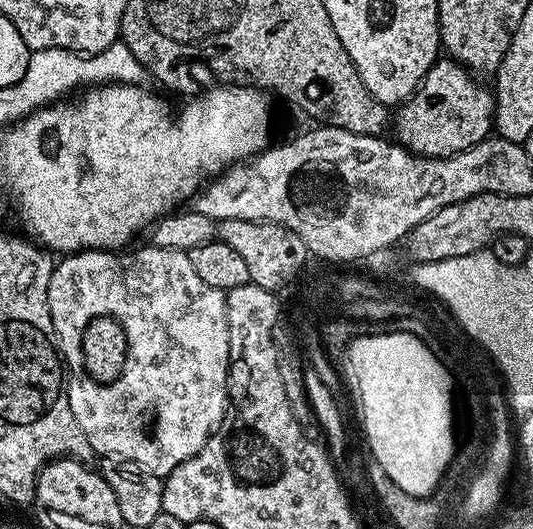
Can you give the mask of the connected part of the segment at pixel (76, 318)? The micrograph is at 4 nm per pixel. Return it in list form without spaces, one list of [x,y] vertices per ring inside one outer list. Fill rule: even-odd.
[[[146,244],[146,245],[145,245],[145,246],[144,246],[144,248],[145,248],[145,249],[137,249],[137,250],[135,250],[135,251],[134,251],[134,253],[125,253],[125,252],[129,252],[129,251],[106,251],[106,250],[104,250],[104,249],[91,249],[91,250],[88,250],[88,251],[82,251],[82,252],[80,252],[80,253],[74,253],[74,254],[72,254],[72,255],[65,255],[65,256],[62,256],[62,257],[61,257],[61,258],[60,258],[60,260],[58,260],[58,261],[57,261],[57,262],[56,262],[56,264],[54,264],[54,266],[53,266],[53,274],[52,274],[52,275],[51,275],[51,287],[50,287],[50,288],[49,288],[49,290],[48,290],[48,291],[47,291],[47,299],[48,299],[48,300],[49,300],[49,310],[50,310],[50,311],[51,311],[51,319],[52,319],[52,320],[53,320],[53,329],[54,329],[54,330],[55,330],[55,332],[56,332],[56,333],[57,333],[57,341],[58,341],[58,342],[60,342],[60,344],[61,344],[61,345],[62,345],[62,346],[65,346],[65,345],[73,345],[73,359],[74,359],[74,361],[75,361],[75,362],[76,362],[76,363],[77,363],[77,364],[79,364],[79,365],[77,365],[77,366],[75,366],[75,367],[74,367],[74,369],[73,369],[73,373],[72,373],[72,369],[71,369],[71,372],[70,372],[70,373],[69,373],[69,374],[68,374],[68,377],[67,377],[67,392],[68,392],[68,394],[69,394],[69,406],[70,406],[70,407],[71,407],[71,411],[72,411],[72,412],[73,412],[73,414],[74,414],[74,415],[75,415],[75,419],[76,419],[76,420],[77,420],[77,422],[78,422],[78,423],[79,423],[79,427],[83,427],[83,435],[87,435],[87,443],[91,443],[91,447],[92,447],[92,448],[93,448],[93,452],[94,452],[94,454],[97,454],[97,455],[116,455],[116,456],[118,456],[118,457],[122,457],[122,458],[123,458],[123,459],[131,459],[131,460],[132,460],[132,461],[134,461],[134,462],[135,462],[135,463],[139,463],[139,464],[140,464],[140,465],[142,465],[142,466],[143,466],[143,467],[144,467],[144,469],[150,469],[150,470],[151,470],[151,471],[152,471],[152,472],[153,472],[153,473],[156,473],[156,474],[157,474],[157,476],[158,476],[158,477],[160,477],[160,478],[162,478],[162,479],[164,479],[164,478],[166,478],[166,477],[168,477],[168,475],[169,475],[169,473],[170,473],[170,471],[172,471],[172,470],[173,470],[173,469],[174,469],[174,468],[175,468],[175,467],[179,467],[179,463],[183,463],[183,462],[184,462],[184,461],[185,461],[185,460],[186,460],[186,459],[188,459],[188,458],[189,458],[189,457],[193,457],[193,456],[195,456],[195,454],[197,454],[197,452],[199,452],[199,450],[201,450],[201,449],[202,449],[202,448],[203,448],[203,447],[204,447],[204,445],[205,445],[205,441],[206,441],[206,439],[208,439],[208,438],[209,438],[209,434],[210,434],[210,433],[212,433],[212,432],[214,432],[214,430],[216,430],[216,428],[217,428],[217,426],[218,426],[218,425],[220,425],[220,423],[221,423],[221,419],[222,419],[222,417],[224,417],[224,415],[225,415],[225,411],[226,411],[226,408],[227,408],[227,406],[228,406],[228,404],[229,404],[229,332],[228,332],[228,331],[227,331],[227,303],[226,303],[226,302],[225,302],[225,293],[224,293],[224,292],[222,292],[222,290],[219,290],[219,289],[216,289],[216,288],[215,288],[215,287],[207,287],[207,283],[203,283],[203,279],[199,279],[199,274],[198,274],[198,273],[197,273],[197,272],[195,272],[195,271],[194,271],[194,270],[193,270],[193,269],[192,269],[192,268],[191,268],[191,259],[190,259],[190,258],[189,258],[189,255],[188,255],[188,252],[186,252],[186,250],[184,250],[184,249],[168,249],[168,248],[167,248],[167,247],[155,247],[155,246],[154,246],[154,245],[150,245],[150,244]],[[96,369],[102,369],[102,371],[103,371],[103,372],[105,372],[105,373],[109,373],[109,372],[111,372],[111,371],[112,371],[112,369],[121,369],[121,370],[119,370],[119,371],[118,371],[118,373],[113,373],[113,374],[111,374],[111,375],[110,375],[110,377],[109,377],[109,378],[107,378],[107,379],[106,379],[106,381],[100,381],[100,379],[99,379],[99,378],[97,378],[97,377],[92,377],[92,375],[91,375],[91,374],[89,374],[89,373],[93,373],[93,372],[95,372],[95,371],[96,371]],[[141,417],[147,417],[147,419],[151,419],[151,421],[155,421],[155,419],[159,419],[159,439],[157,439],[157,441],[143,441],[143,435],[141,435],[141,423],[139,423],[139,421],[141,421]]]

